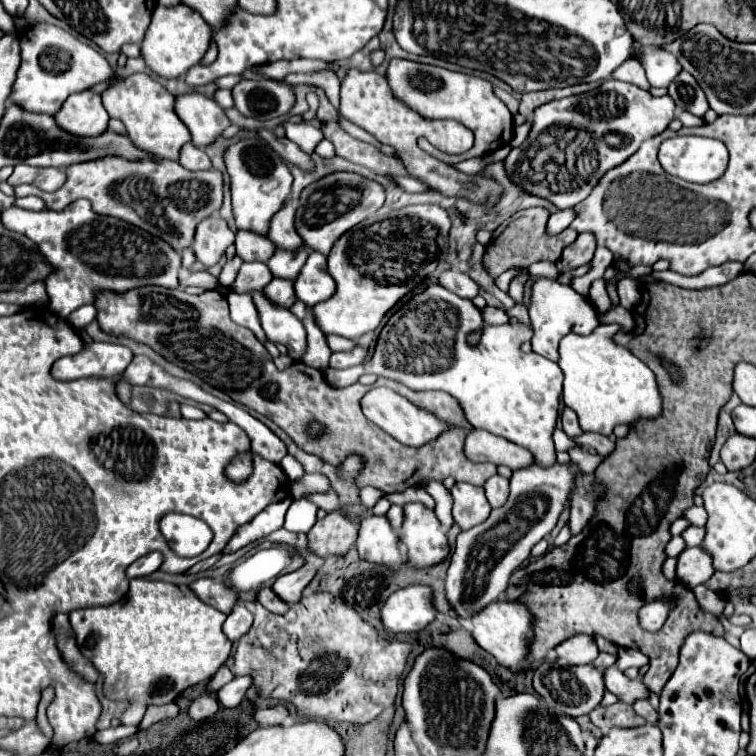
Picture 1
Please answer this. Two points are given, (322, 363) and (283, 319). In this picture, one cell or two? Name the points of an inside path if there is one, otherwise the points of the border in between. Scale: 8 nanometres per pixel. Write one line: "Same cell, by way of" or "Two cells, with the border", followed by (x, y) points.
Two cells, with the border (301, 361), (302, 355), (304, 354), (307, 345), (306, 330), (304, 329), (304, 324), (302, 323), (302, 320)

